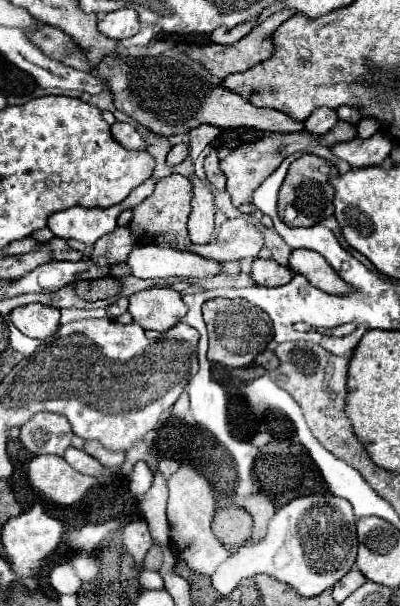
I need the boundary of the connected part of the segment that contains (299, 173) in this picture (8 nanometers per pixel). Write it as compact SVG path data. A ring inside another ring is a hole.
M303 154L301 158L297 158L295 162L291 162L289 166L289 172L287 172L287 178L279 190L279 214L283 216L283 210L287 204L293 204L297 208L297 218L291 222L291 226L303 226L303 228L309 228L309 226L315 226L319 222L323 222L325 218L333 216L333 198L335 198L335 190L331 186L331 178L337 176L337 168L333 162L329 160L323 160L315 154Z

